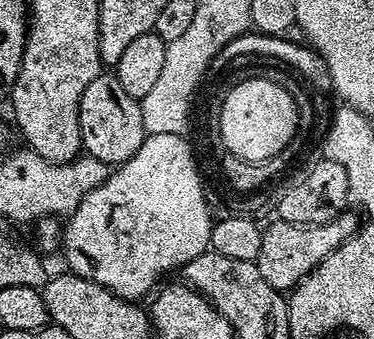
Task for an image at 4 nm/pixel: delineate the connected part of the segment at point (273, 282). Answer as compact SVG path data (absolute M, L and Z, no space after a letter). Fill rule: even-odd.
M345 209L336 218L313 227L303 227L297 223L287 223L277 218L269 227L263 228L262 249L254 260L256 267L270 281L270 285L276 291L283 293L291 292L292 288L304 280L305 277L320 264L338 245L342 245L355 231L358 230L356 223L357 212Z

